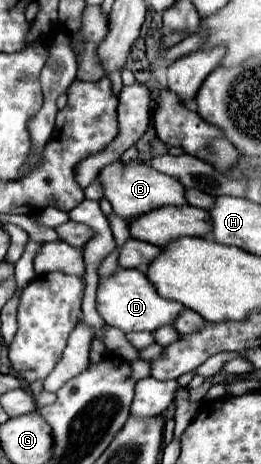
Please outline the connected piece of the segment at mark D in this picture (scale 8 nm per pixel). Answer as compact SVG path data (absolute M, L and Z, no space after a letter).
M121 269L117 275L109 279L101 279L97 289L97 311L107 325L121 329L123 333L131 331L157 331L159 327L173 325L175 319L187 307L177 301L167 301L157 295L157 289L149 281L149 277L139 269Z

